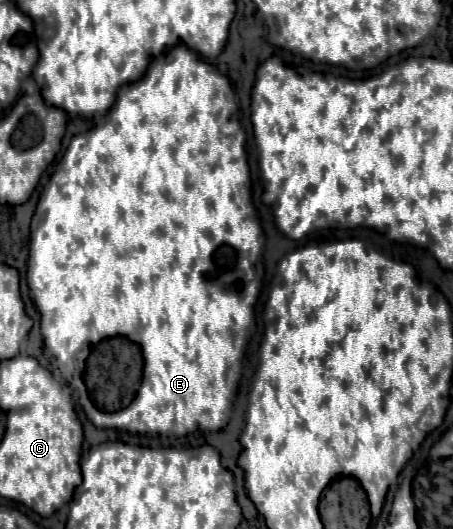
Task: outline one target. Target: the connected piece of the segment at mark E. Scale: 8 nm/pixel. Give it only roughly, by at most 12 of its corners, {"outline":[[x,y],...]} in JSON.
{"outline":[[185,45],[71,139],[27,283],[97,429],[225,427],[263,233]]}

